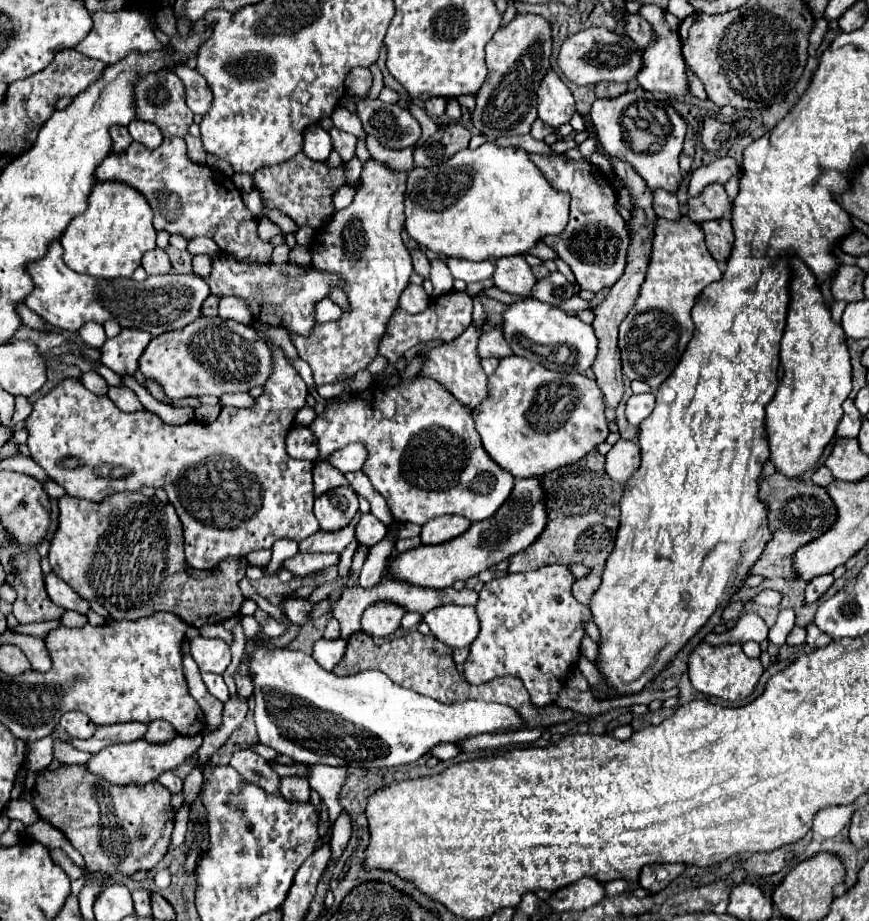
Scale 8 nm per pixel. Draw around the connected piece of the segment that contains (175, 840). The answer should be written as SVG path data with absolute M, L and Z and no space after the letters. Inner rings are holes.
M186 805L180 807L178 815L176 815L176 825L174 825L174 833L172 833L172 839L170 839L170 847L168 851L174 851L176 847L180 847L184 843L184 837L186 837L186 829L188 829L188 819L190 817L190 809Z

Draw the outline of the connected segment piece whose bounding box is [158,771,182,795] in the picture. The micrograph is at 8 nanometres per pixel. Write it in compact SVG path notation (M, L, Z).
M162 773L162 777L158 779L160 783L164 783L168 789L170 789L170 793L172 795L176 795L176 793L180 793L182 791L182 779L176 775L176 773Z

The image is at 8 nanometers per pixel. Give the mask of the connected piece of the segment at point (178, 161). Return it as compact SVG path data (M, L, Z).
M164 139L156 149L132 143L124 153L110 153L102 165L98 165L94 177L96 181L126 183L142 193L154 211L156 231L178 233L186 239L210 237L222 253L232 253L232 257L240 257L240 261L260 261L260 265L270 261L272 245L258 239L254 215L244 207L242 195L232 179L208 165L190 161L186 157L184 139Z

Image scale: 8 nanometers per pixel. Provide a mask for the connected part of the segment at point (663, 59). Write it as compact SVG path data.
M642 5L640 15L650 21L650 25L654 27L654 33L656 33L658 41L656 41L654 45L650 45L650 47L644 51L644 55L642 55L642 69L640 69L640 73L636 75L638 85L640 85L644 91L684 95L684 93L688 91L688 85L686 85L686 73L684 73L684 71L686 71L686 69L684 69L686 65L684 65L684 57L682 57L682 51L680 51L680 37L668 29L668 25L664 23L662 9L660 9L660 7L656 7L656 5Z

